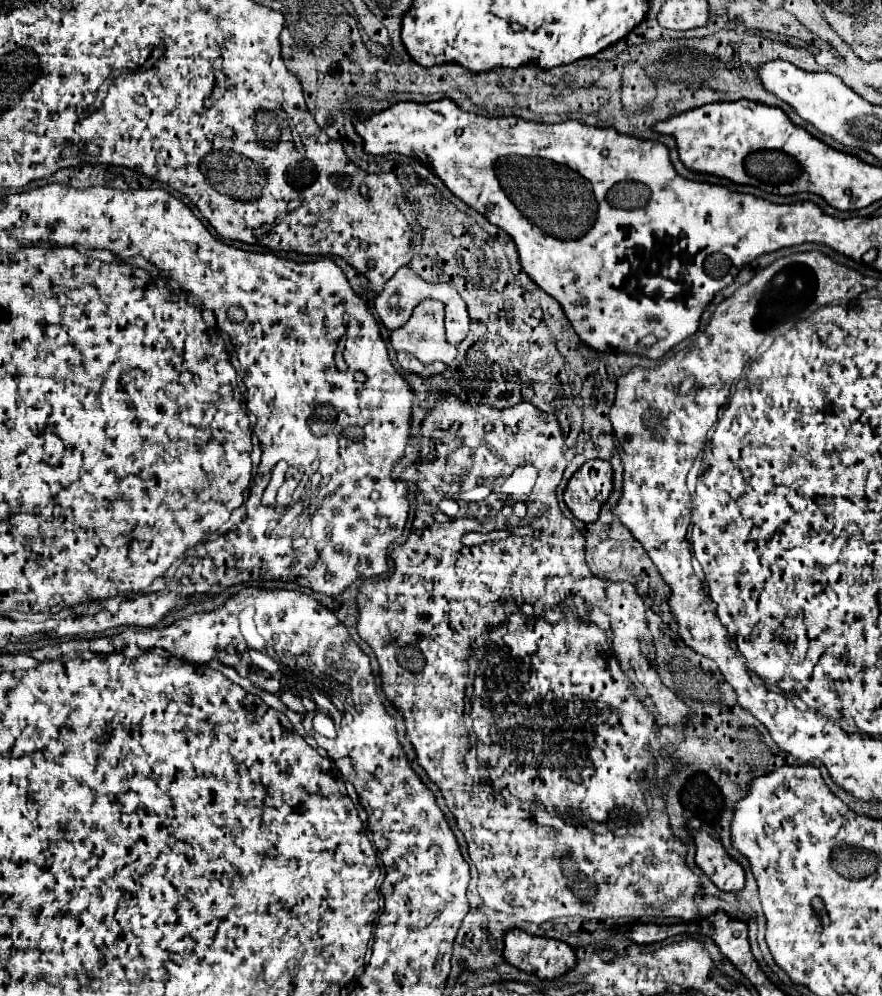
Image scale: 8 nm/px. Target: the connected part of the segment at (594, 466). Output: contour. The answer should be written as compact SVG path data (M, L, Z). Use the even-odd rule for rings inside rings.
M587 460L567 482L567 488L563 492L563 500L567 504L567 508L573 512L573 516L581 522L595 522L601 510L601 504L609 498L613 490L613 470L611 464L605 460Z

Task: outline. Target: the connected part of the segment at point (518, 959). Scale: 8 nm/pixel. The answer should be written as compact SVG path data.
M521 928L507 930L503 940L503 958L511 966L523 972L533 972L539 978L557 978L571 970L577 962L575 952L569 944L543 936L533 936L523 932Z

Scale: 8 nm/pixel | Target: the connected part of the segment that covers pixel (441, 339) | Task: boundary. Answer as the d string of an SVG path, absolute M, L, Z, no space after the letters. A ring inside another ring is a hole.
M424 300L413 310L407 352L417 356L421 362L439 360L445 364L457 356L457 346L451 346L445 340L441 302Z

